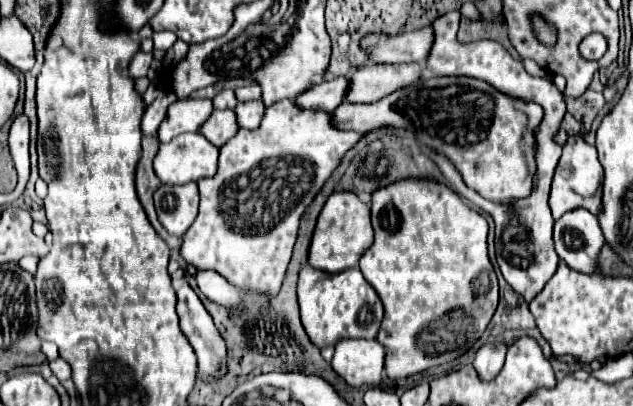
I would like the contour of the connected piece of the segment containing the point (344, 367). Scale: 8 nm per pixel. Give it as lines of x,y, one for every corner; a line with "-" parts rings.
339,340
333,354
333,370
351,386
377,386
383,380
385,348
377,340

